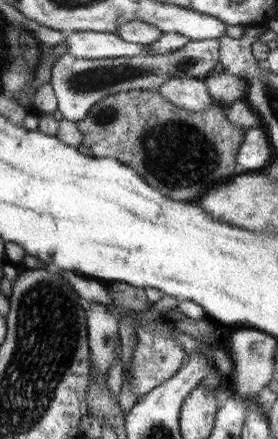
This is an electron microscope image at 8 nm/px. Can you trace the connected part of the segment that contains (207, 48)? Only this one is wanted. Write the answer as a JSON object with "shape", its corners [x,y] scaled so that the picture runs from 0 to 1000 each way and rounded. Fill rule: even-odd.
{"shape":[[[795,89],[676,91],[676,98],[612,121],[478,125],[410,134],[302,137],[237,118],[187,150],[176,191],[205,221],[205,248],[245,276],[281,280],[317,251],[371,221],[460,205],[561,205],[619,178],[748,178],[788,141]]]}

